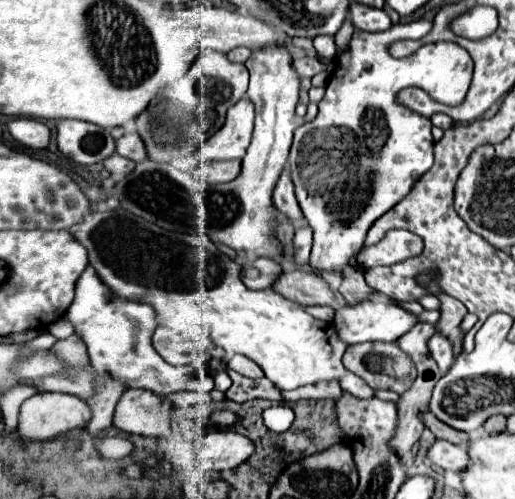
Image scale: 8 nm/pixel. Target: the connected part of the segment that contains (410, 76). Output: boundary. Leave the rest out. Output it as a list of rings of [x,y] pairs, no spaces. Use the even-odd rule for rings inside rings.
[[[417,19],[411,23],[397,23],[381,33],[355,31],[349,51],[337,53],[337,69],[331,75],[327,93],[319,103],[319,115],[315,121],[295,129],[295,139],[289,153],[291,179],[295,195],[303,215],[313,229],[313,251],[309,267],[321,275],[325,271],[341,271],[351,265],[355,255],[363,249],[369,227],[399,203],[415,185],[415,181],[433,165],[433,137],[431,121],[423,115],[409,111],[397,103],[397,91],[403,87],[419,86],[434,100],[450,106],[460,104],[467,97],[467,89],[473,79],[473,61],[465,55],[465,49],[455,43],[431,43],[417,49],[405,59],[393,59],[387,47],[399,39],[421,39],[431,31],[431,19]]]

